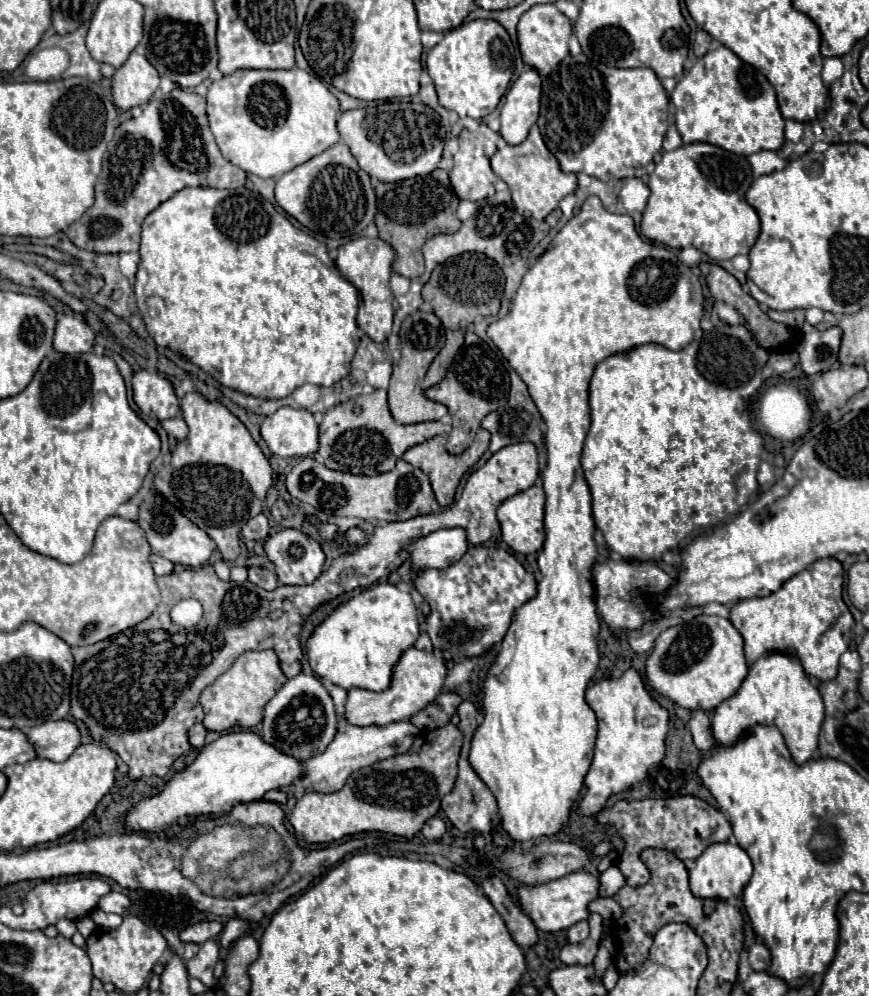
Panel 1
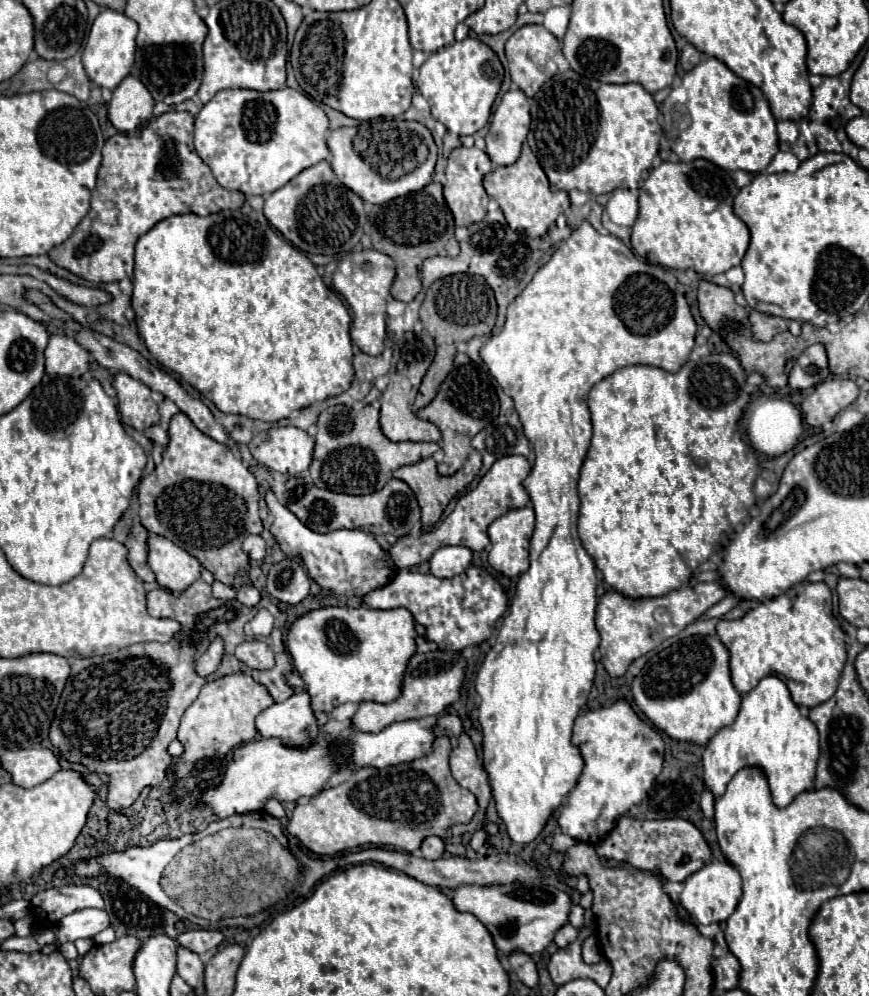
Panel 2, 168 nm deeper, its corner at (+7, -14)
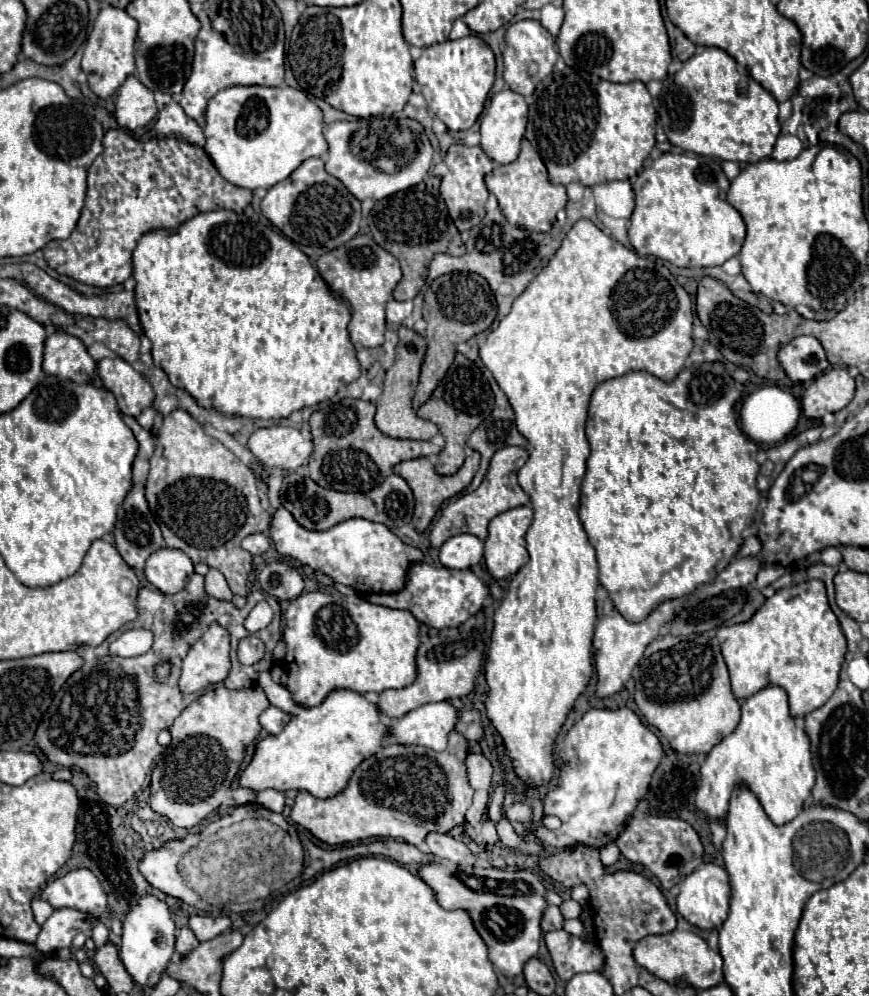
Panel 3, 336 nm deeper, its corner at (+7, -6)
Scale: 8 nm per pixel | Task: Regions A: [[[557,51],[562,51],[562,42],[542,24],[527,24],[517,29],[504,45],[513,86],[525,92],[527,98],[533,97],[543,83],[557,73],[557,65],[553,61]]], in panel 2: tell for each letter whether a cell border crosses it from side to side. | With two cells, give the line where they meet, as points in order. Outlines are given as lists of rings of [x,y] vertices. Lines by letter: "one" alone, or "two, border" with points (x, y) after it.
A: one

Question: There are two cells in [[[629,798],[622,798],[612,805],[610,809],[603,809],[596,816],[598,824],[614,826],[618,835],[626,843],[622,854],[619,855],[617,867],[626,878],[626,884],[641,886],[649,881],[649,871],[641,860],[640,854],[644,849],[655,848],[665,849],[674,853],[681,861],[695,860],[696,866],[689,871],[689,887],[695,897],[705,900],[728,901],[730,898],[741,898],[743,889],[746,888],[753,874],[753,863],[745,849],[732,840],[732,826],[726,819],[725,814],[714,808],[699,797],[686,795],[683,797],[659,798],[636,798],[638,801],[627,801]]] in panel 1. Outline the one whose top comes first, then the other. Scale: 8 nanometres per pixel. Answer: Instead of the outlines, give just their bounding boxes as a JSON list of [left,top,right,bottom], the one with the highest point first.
[[596,797,732,886],[689,840,753,901]]

